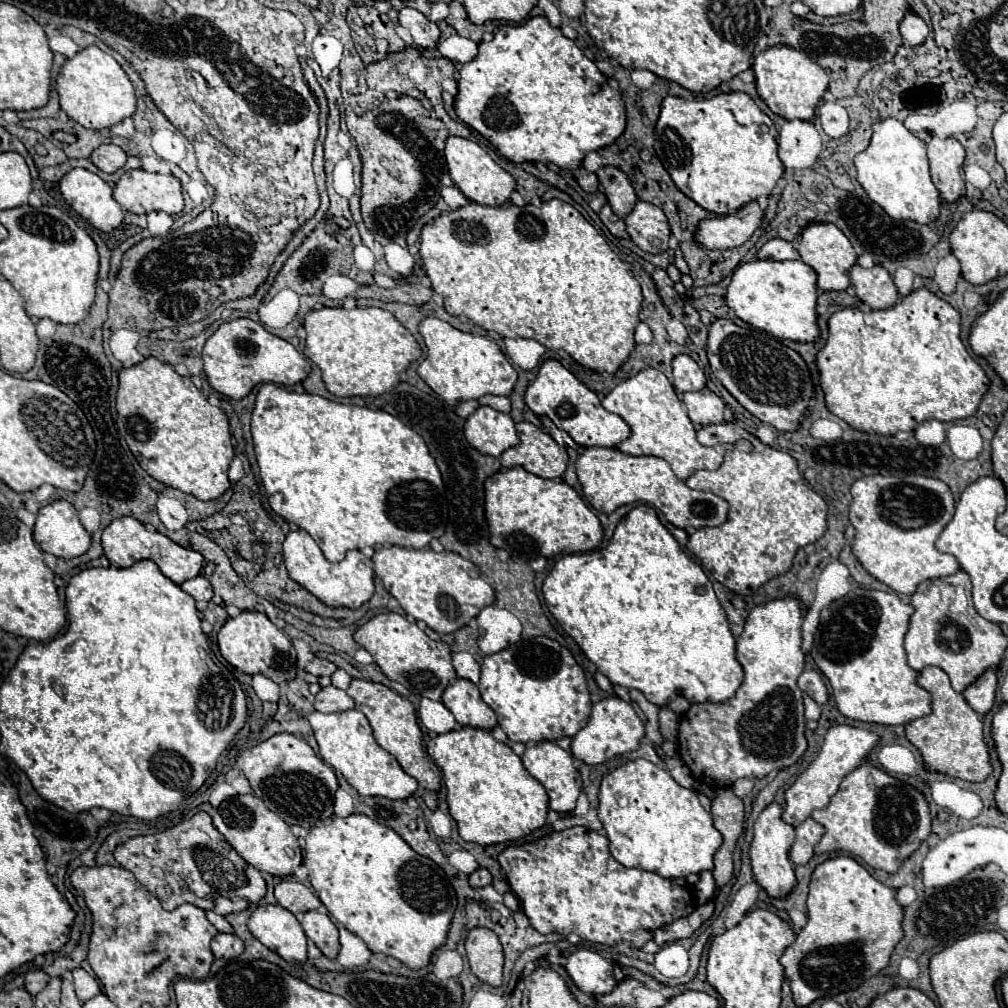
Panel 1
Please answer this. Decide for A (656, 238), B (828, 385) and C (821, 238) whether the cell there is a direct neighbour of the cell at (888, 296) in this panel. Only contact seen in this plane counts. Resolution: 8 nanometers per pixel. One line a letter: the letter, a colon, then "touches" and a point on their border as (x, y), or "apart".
A: apart
B: touches (886, 308)
C: touches (849, 272)

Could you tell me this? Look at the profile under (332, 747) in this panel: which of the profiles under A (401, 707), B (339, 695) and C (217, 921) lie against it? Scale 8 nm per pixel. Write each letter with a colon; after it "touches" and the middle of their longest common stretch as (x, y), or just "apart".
A: touches (386, 749)
B: touches (334, 711)
C: apart

